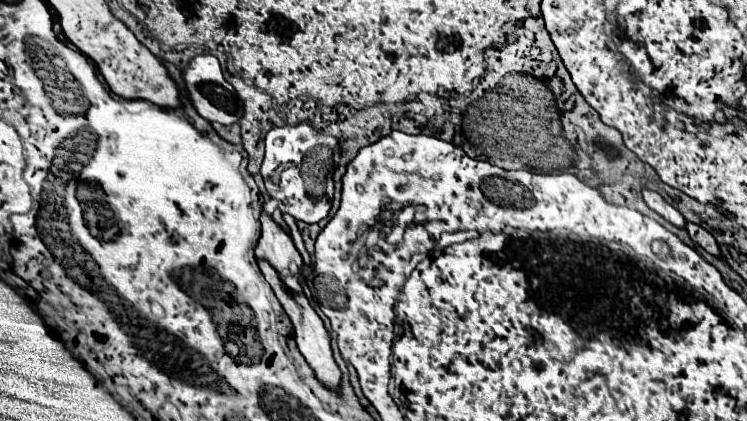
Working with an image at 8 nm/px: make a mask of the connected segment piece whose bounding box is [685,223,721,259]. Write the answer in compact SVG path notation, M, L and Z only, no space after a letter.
M687 223L685 229L687 229L687 233L689 233L689 237L691 237L693 243L697 243L699 247L703 247L709 255L713 255L717 259L721 257L721 251L719 251L719 247L717 247L717 243L715 243L715 239L713 239L713 235L709 231L705 231L703 227L699 227L695 223Z

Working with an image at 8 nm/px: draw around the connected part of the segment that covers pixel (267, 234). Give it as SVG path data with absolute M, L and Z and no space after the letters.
M261 213L261 237L255 247L255 257L269 261L279 273L281 281L295 293L301 293L299 277L303 267L303 257L295 249L293 239L285 233L269 213Z

